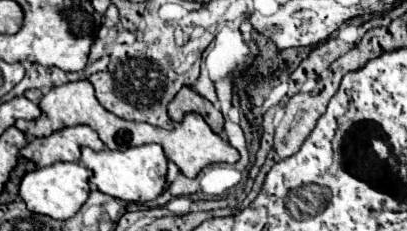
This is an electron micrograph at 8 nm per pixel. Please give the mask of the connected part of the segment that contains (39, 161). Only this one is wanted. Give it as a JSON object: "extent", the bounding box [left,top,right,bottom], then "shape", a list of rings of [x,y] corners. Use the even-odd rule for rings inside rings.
{"extent":[21,125,105,167],"shape":[[[75,125],[55,131],[49,137],[31,139],[29,145],[21,149],[21,155],[33,161],[37,167],[49,167],[57,161],[77,163],[81,157],[81,147],[89,147],[93,151],[105,149],[103,141],[91,127]]]}

